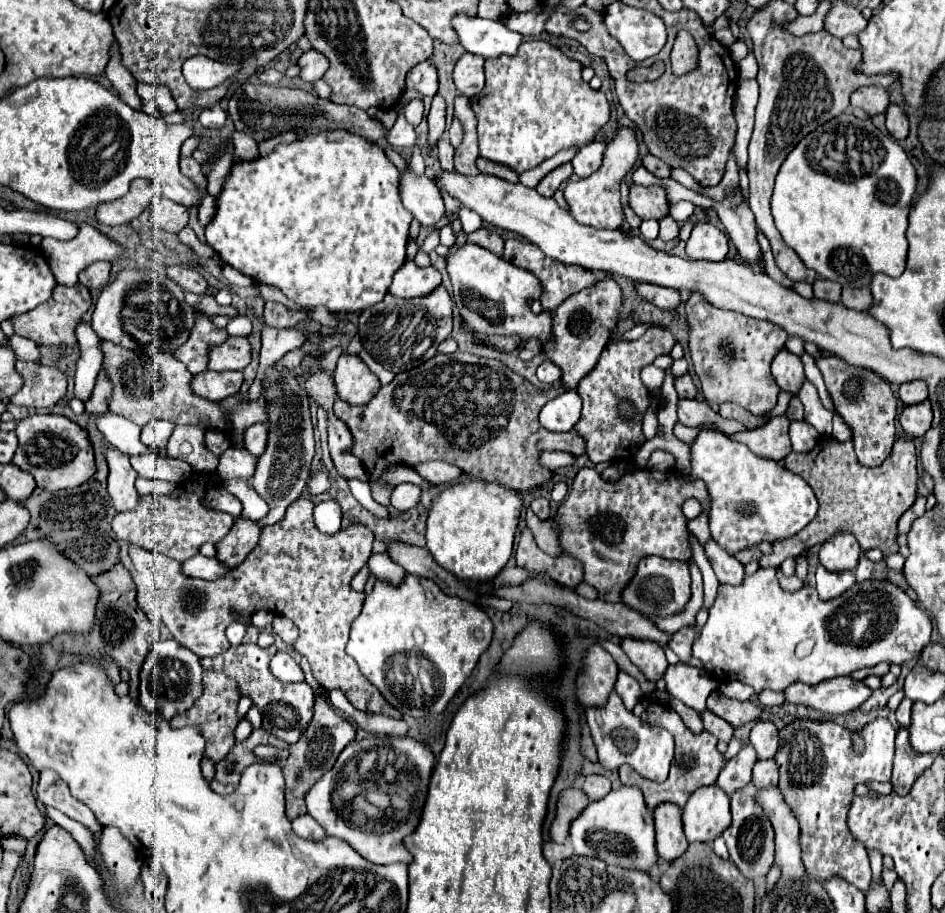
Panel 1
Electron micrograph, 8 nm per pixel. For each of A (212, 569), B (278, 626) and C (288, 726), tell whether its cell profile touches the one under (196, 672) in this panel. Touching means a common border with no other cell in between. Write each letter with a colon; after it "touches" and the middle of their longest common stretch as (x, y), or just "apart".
A: apart
B: apart
C: touches (201, 664)

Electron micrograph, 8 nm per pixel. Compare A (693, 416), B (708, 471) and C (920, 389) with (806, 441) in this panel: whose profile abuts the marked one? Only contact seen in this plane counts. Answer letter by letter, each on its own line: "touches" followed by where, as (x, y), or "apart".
A: apart
B: apart
C: apart

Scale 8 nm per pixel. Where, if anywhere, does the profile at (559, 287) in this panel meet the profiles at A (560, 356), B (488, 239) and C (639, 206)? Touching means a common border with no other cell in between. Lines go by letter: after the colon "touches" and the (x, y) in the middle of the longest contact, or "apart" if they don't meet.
A: touches (576, 293)
B: touches (503, 248)
C: apart

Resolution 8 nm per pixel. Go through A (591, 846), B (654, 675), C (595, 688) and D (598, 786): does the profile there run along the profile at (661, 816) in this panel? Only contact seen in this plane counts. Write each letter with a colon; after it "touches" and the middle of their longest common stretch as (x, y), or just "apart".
A: touches (655, 838)
B: apart
C: apart
D: apart

